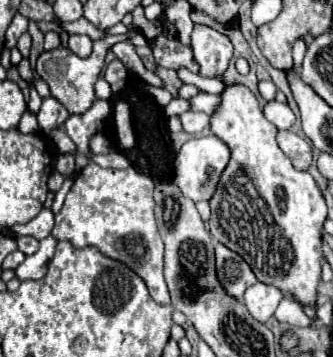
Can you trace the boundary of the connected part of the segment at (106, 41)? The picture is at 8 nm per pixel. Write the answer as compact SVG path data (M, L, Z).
M104 35L102 39L96 41L96 49L92 49L90 57L82 59L78 55L74 55L70 49L64 49L64 47L58 47L58 49L52 49L48 53L42 53L38 57L38 63L36 63L36 71L38 75L48 83L52 95L68 109L68 113L84 113L92 107L92 103L96 101L96 95L94 95L94 83L96 79L100 77L102 73L102 67L104 67L104 59L106 59L106 53L112 49L112 45L116 45L118 41L126 41L128 35Z

